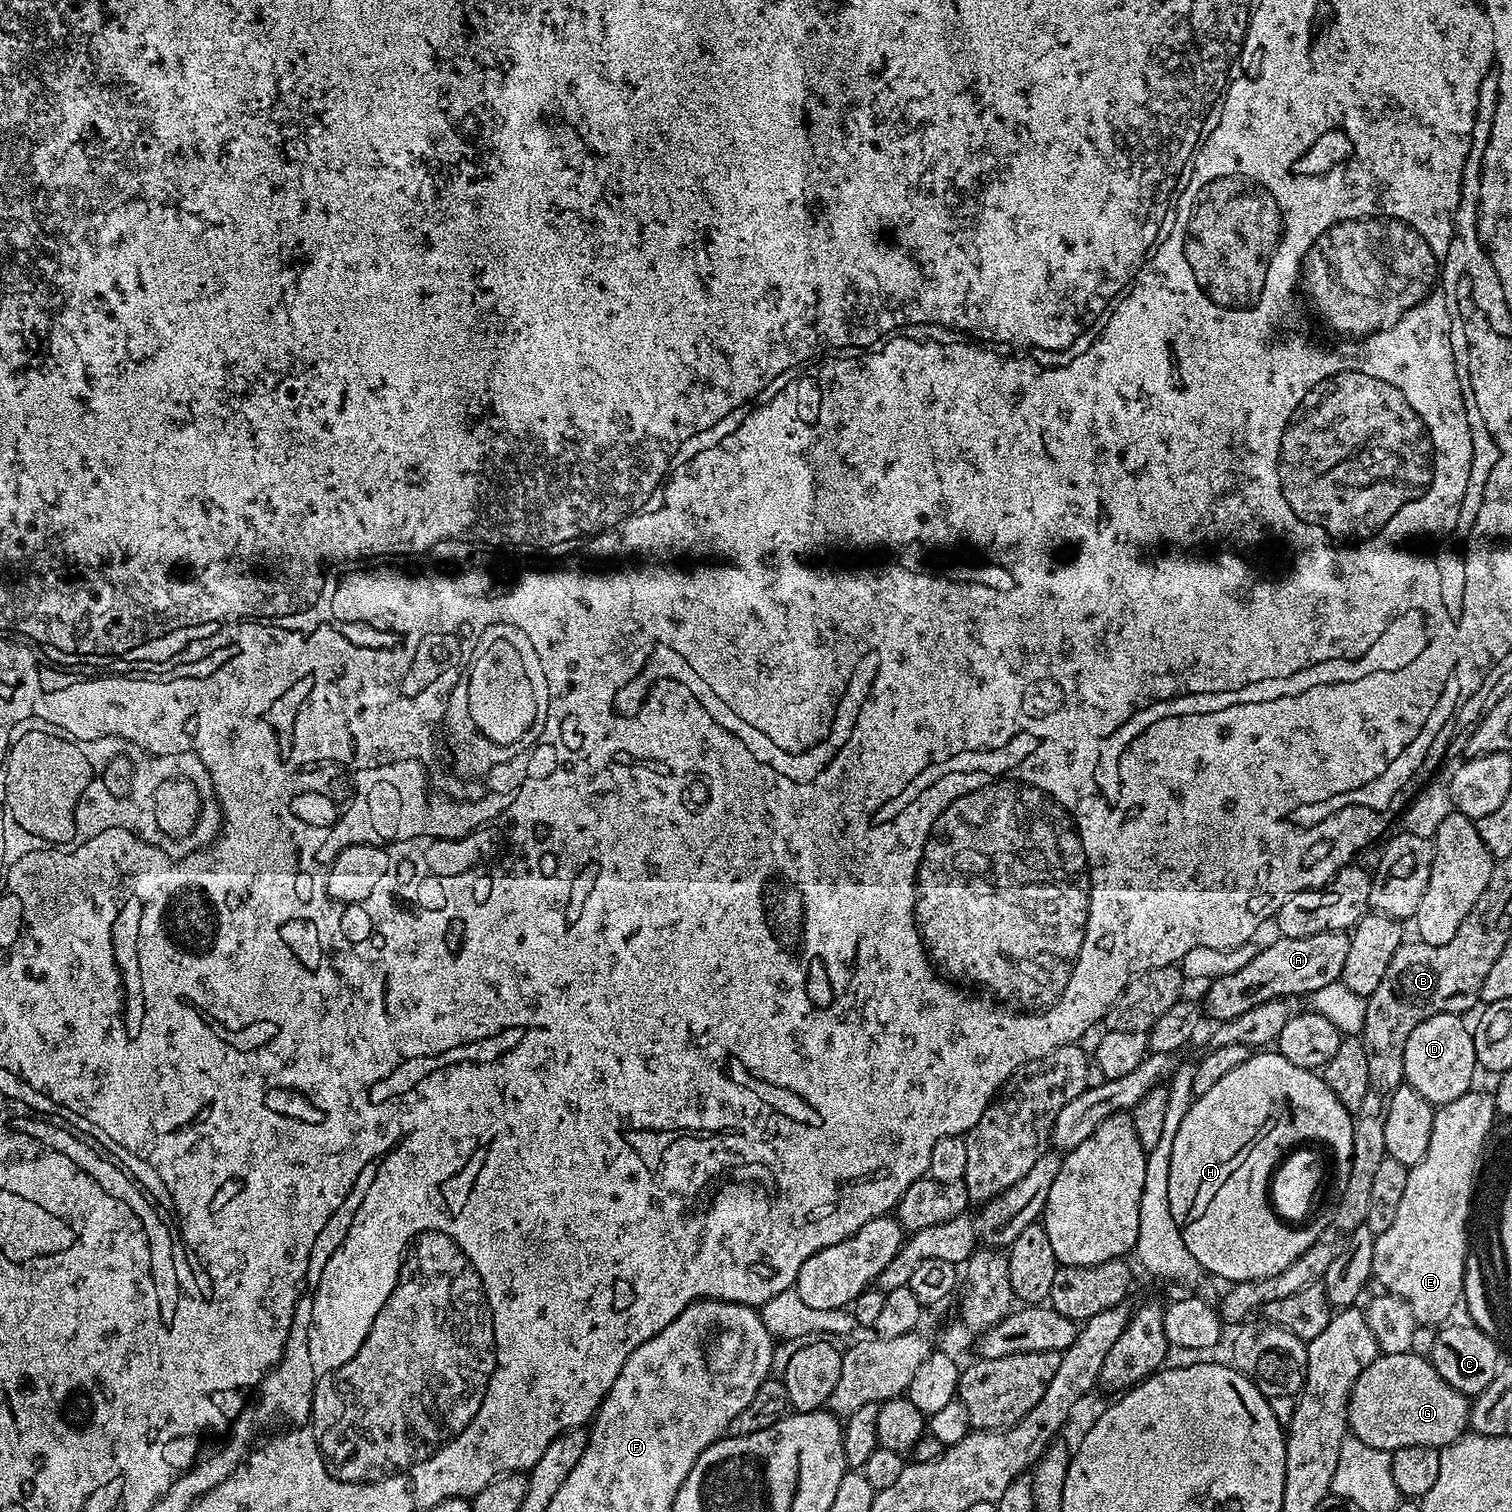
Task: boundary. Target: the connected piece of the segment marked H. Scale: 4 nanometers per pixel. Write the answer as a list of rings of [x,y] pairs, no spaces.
[[[1275,1050],[1257,1051],[1242,1066],[1234,1066],[1234,1070],[1230,1070],[1230,1074],[1225,1074],[1219,1082],[1214,1082],[1214,1086],[1210,1086],[1210,1090],[1206,1090],[1206,1094],[1193,1099],[1186,1118],[1182,1118],[1182,1126],[1178,1126],[1178,1134],[1174,1134],[1174,1150],[1170,1150],[1170,1214],[1174,1214],[1174,1222],[1178,1222],[1178,1230],[1182,1234],[1182,1242],[1186,1242],[1186,1250],[1190,1250],[1190,1254],[1194,1254],[1194,1258],[1198,1258],[1198,1262],[1209,1276],[1220,1282],[1223,1280],[1239,1282],[1272,1278],[1274,1274],[1282,1274],[1282,1270],[1286,1270],[1286,1266],[1290,1266],[1290,1262],[1294,1262],[1294,1258],[1302,1255],[1316,1241],[1318,1232],[1315,1227],[1313,1229],[1311,1226],[1291,1228],[1278,1221],[1273,1215],[1269,1215],[1268,1208],[1265,1208],[1265,1177],[1273,1162],[1278,1162],[1281,1155],[1285,1153],[1285,1149],[1288,1149],[1293,1141],[1302,1139],[1329,1141],[1336,1147],[1338,1155],[1344,1161],[1351,1161],[1354,1150],[1353,1119],[1353,1113],[1346,1111],[1342,1102],[1338,1102],[1334,1090],[1330,1090],[1330,1086],[1326,1086],[1324,1077],[1319,1071],[1294,1066],[1294,1062],[1290,1062],[1283,1054]]]

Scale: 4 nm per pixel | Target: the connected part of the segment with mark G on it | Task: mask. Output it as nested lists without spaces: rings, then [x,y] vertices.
[[[1415,1351],[1406,1354],[1380,1354],[1374,1362],[1370,1362],[1370,1366],[1366,1366],[1366,1370],[1362,1370],[1362,1374],[1358,1374],[1348,1399],[1348,1426],[1351,1435],[1366,1442],[1366,1446],[1374,1446],[1390,1453],[1402,1446],[1430,1446],[1441,1449],[1465,1435],[1469,1427],[1469,1397],[1451,1388],[1440,1377],[1438,1370],[1434,1370],[1431,1359],[1424,1357],[1423,1360],[1416,1355]]]

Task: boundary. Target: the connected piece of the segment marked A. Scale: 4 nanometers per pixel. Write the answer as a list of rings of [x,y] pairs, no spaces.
[[[1323,932],[1310,934],[1310,938],[1286,938],[1282,936],[1273,945],[1260,948],[1242,970],[1234,974],[1218,976],[1207,985],[1202,1001],[1202,1012],[1215,1022],[1233,1020],[1262,1002],[1304,996],[1320,992],[1322,986],[1330,986],[1339,981],[1342,966],[1350,954],[1351,935],[1348,932]]]

